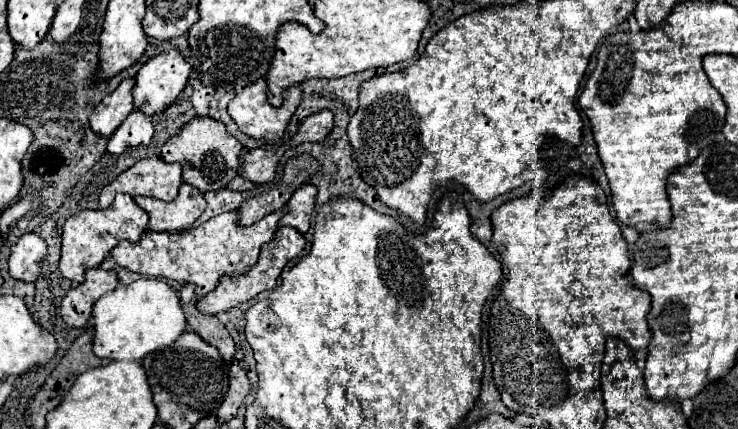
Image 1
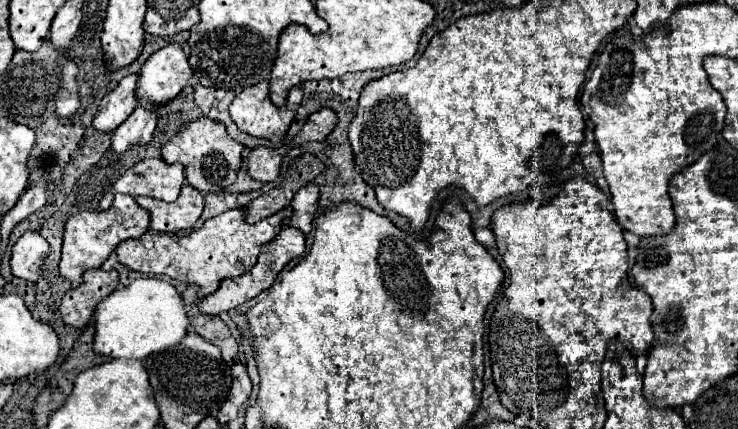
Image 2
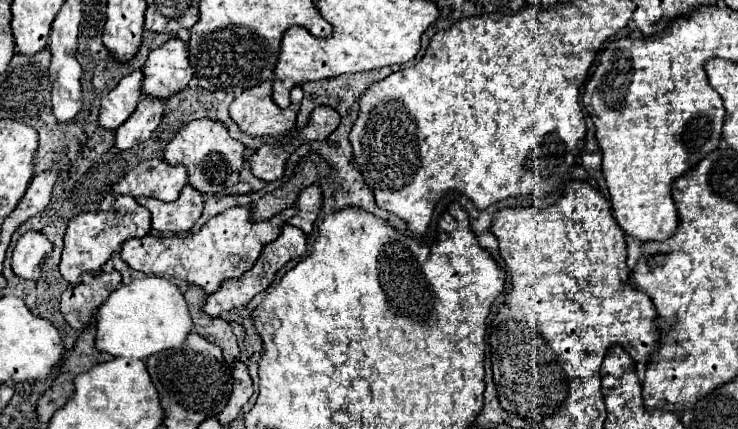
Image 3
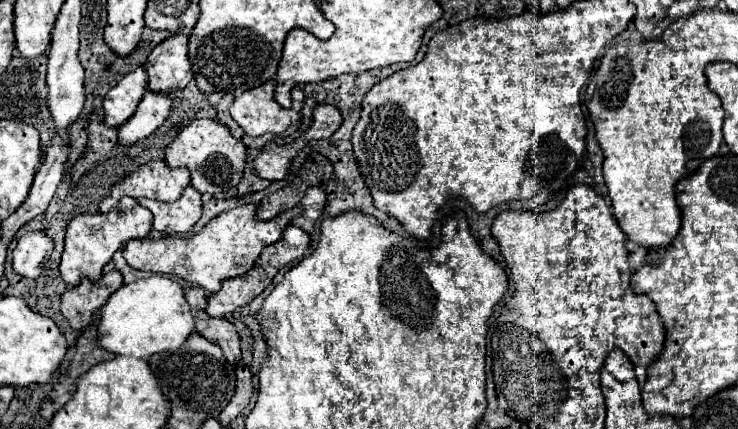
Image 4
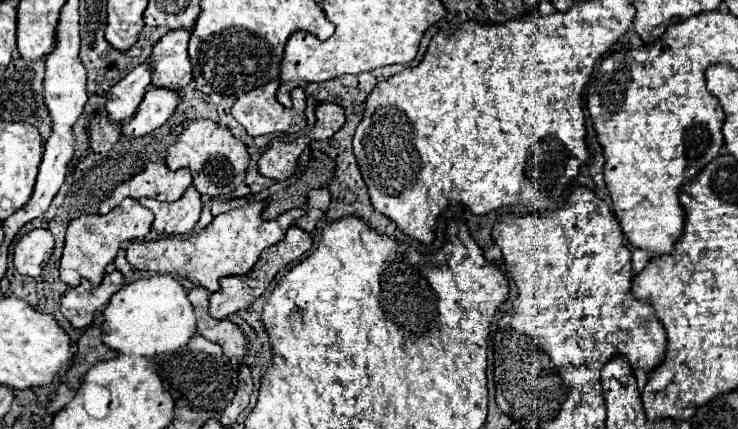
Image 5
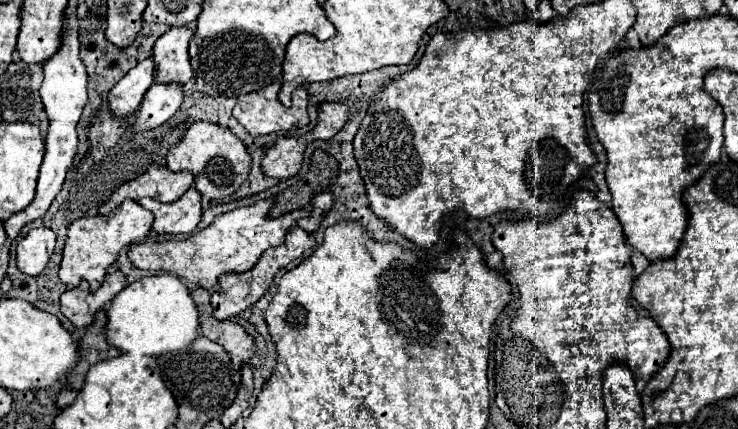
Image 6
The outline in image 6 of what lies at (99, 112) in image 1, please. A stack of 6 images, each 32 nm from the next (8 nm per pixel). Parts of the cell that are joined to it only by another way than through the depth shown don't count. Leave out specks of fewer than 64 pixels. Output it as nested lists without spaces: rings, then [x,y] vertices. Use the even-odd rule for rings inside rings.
[[[142,60],[138,66],[132,68],[132,72],[128,72],[108,94],[110,100],[110,110],[114,116],[118,118],[126,118],[128,114],[132,114],[146,90],[154,84],[154,60]]]

